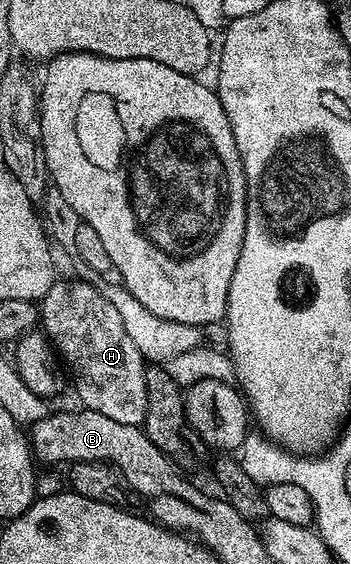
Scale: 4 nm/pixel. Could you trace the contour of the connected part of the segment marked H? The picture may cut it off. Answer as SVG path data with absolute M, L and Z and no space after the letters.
M55 279L50 290L44 292L39 303L41 327L49 339L49 343L56 349L59 357L70 366L69 375L74 378L74 386L80 398L80 404L112 418L114 422L123 425L143 425L146 414L145 370L147 368L144 356L130 339L130 334L119 317L118 310L108 300L101 290L96 290L90 283L80 280Z

